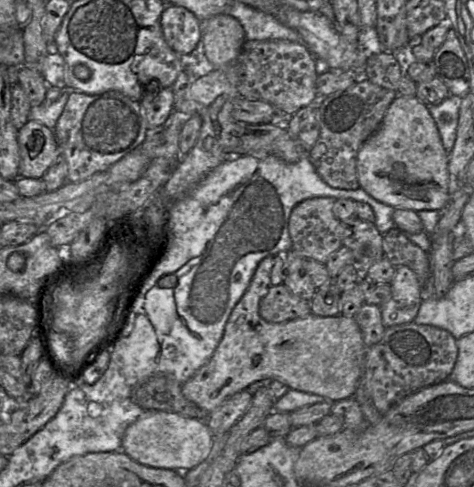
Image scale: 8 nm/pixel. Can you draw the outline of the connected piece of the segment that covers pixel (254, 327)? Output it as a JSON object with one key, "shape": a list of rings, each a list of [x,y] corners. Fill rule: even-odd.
{"shape":[[[274,256],[263,258],[257,265],[250,284],[231,311],[225,324],[222,338],[211,358],[196,373],[182,384],[186,399],[195,403],[209,414],[226,399],[247,389],[257,381],[277,380],[288,389],[320,395],[331,402],[352,397],[356,392],[364,370],[364,353],[366,345],[354,317],[341,314],[333,317],[320,317],[310,313],[304,318],[281,323],[266,322],[259,314],[259,303],[266,294],[270,283],[270,273],[274,265]]]}

